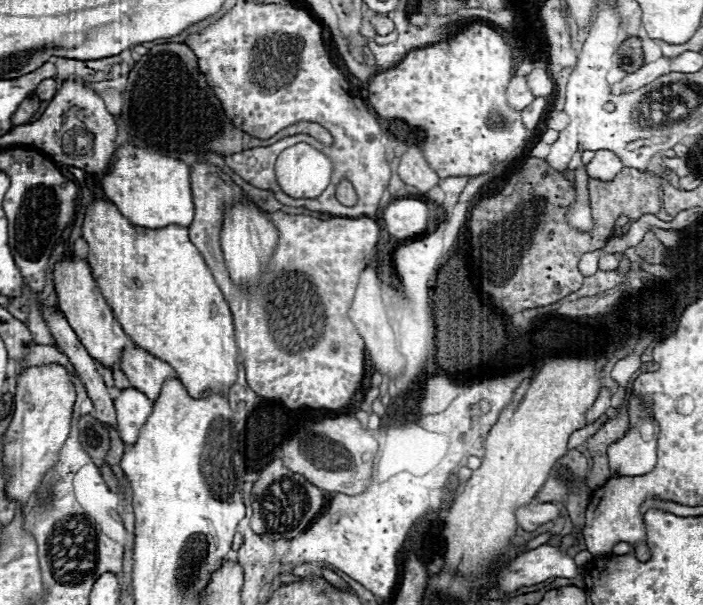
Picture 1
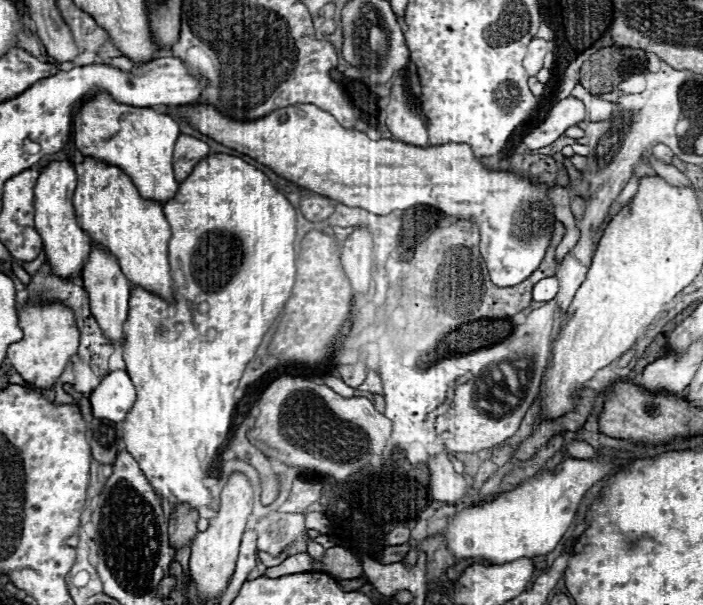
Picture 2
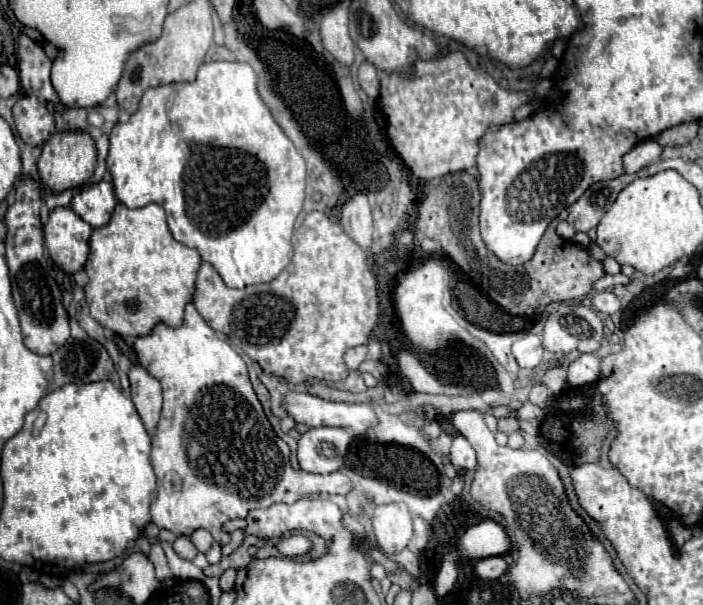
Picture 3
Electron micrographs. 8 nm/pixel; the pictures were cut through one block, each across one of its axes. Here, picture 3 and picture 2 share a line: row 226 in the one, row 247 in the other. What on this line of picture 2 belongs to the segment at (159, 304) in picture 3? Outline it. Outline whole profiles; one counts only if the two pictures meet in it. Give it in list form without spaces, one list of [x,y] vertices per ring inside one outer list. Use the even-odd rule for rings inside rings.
[[[86,158],[76,166],[78,188],[74,194],[74,208],[78,226],[90,236],[90,240],[102,246],[118,260],[124,276],[132,286],[144,288],[166,302],[174,302],[172,272],[168,260],[170,224],[158,202],[144,200],[130,178],[116,166]]]

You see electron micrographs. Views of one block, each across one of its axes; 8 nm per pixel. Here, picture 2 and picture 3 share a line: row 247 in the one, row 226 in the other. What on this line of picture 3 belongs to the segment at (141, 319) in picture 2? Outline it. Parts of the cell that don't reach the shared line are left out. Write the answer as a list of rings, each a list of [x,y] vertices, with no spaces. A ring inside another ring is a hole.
[[[208,62],[202,64],[198,70],[198,78],[194,82],[174,82],[162,84],[156,88],[148,88],[140,100],[138,110],[130,116],[126,124],[116,124],[110,132],[110,154],[108,154],[108,170],[112,174],[116,198],[128,208],[142,208],[150,202],[160,204],[168,216],[168,228],[176,242],[194,248],[204,262],[210,262],[216,272],[222,276],[224,284],[230,288],[244,288],[250,284],[272,282],[290,262],[290,240],[294,232],[296,218],[304,204],[304,188],[306,188],[306,162],[284,134],[280,124],[274,120],[270,108],[258,94],[258,76],[250,64],[244,62]]]

